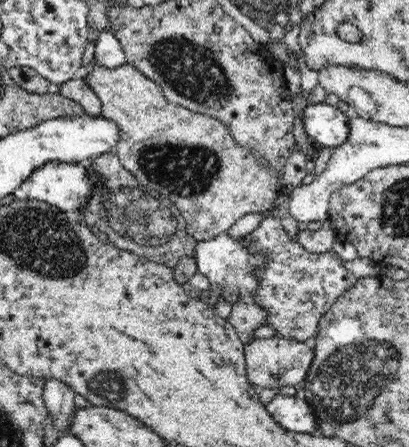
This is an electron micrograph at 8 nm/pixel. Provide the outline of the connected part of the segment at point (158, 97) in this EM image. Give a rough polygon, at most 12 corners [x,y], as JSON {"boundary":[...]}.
{"boundary":[[127,61],[84,78],[125,170],[195,243],[274,207],[278,175]]}

